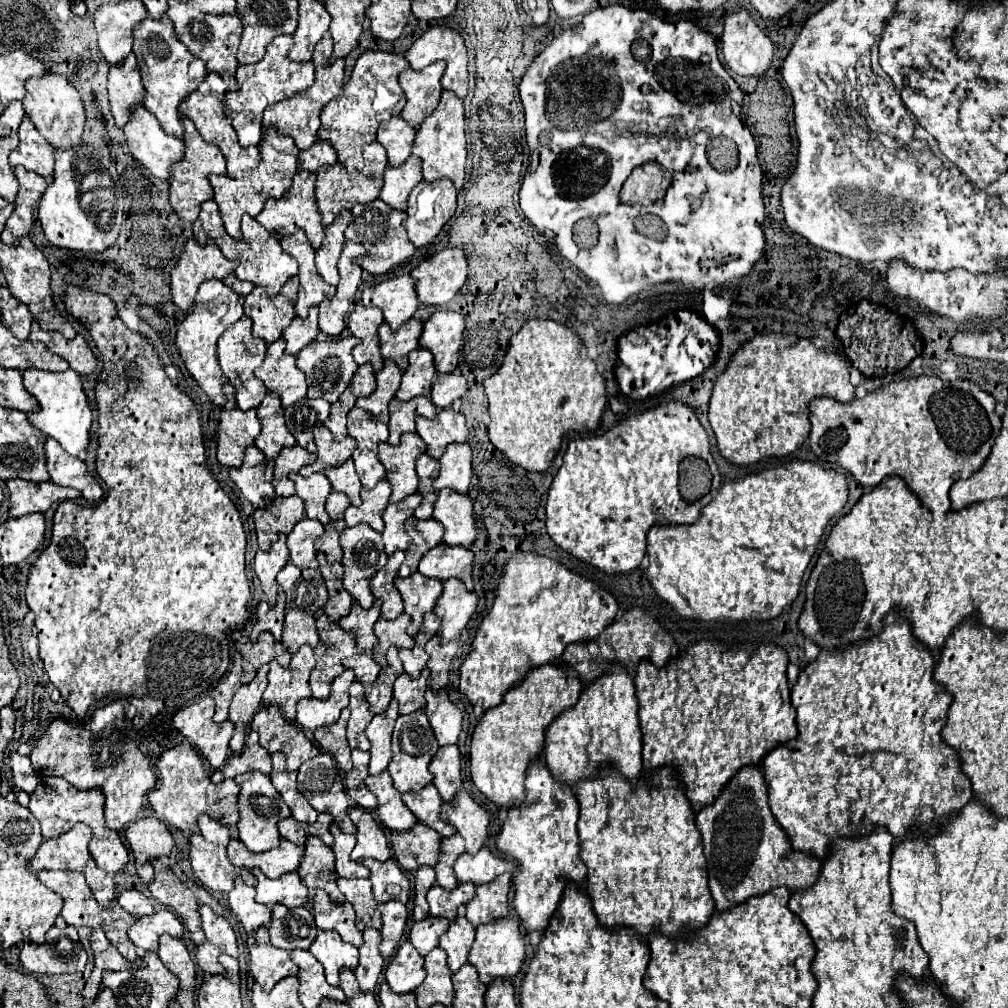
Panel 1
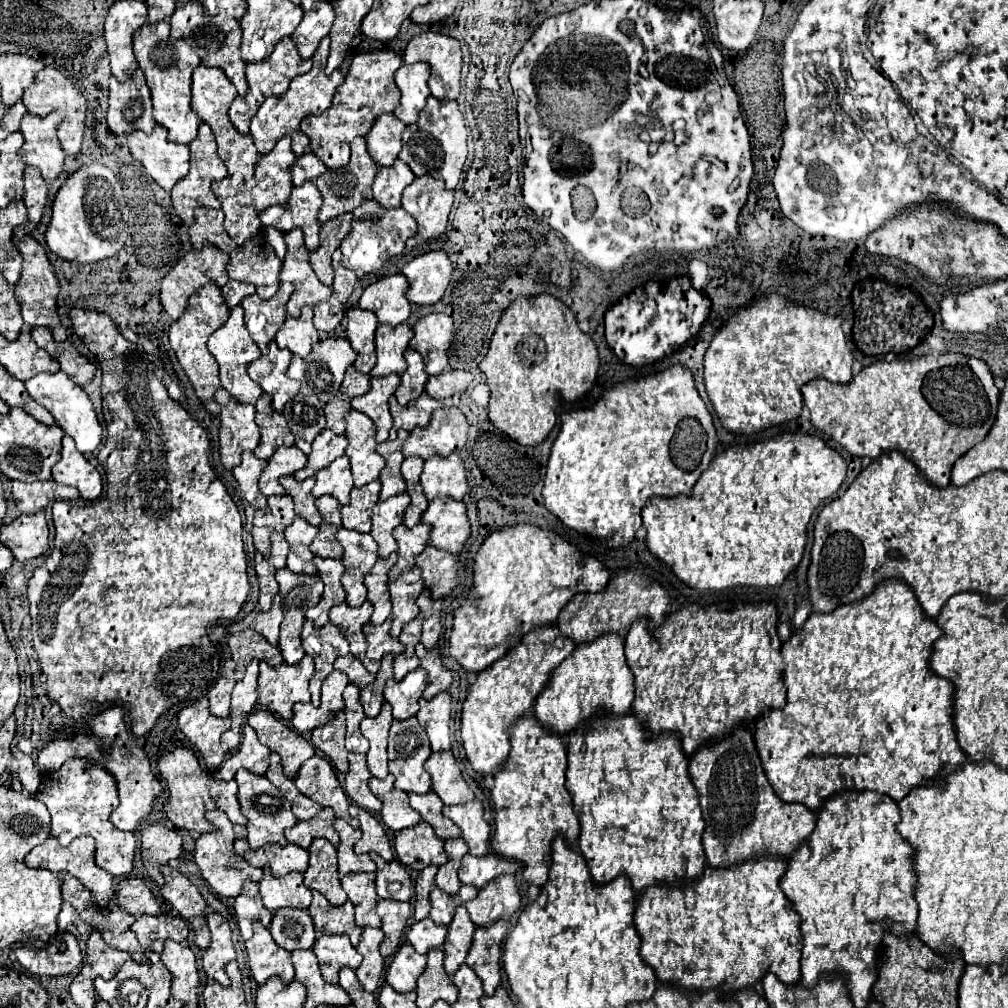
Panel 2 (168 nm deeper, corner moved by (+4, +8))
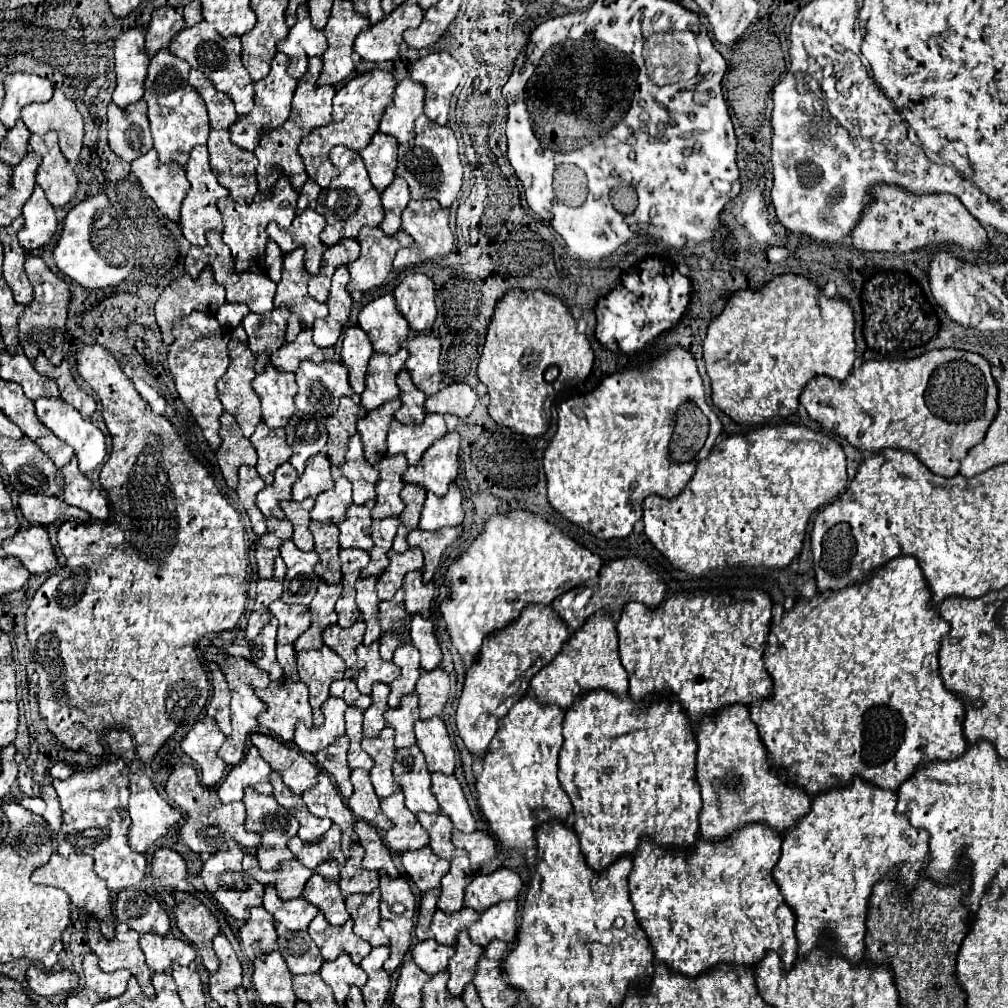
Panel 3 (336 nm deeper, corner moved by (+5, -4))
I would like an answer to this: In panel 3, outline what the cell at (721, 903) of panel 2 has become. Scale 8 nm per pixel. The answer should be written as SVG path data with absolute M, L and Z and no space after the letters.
M748 824L722 844L710 844L700 838L692 852L658 848L644 838L634 854L628 888L636 920L648 936L654 958L686 978L706 974L720 964L756 966L766 952L776 952L784 970L794 968L798 960L794 914L788 904L784 904L784 898L772 880L772 868L780 860L780 844L780 836L764 824Z

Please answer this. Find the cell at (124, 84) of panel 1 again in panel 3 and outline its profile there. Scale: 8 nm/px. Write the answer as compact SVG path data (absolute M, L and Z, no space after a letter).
M144 100L128 108L120 108L114 102L108 104L108 142L112 152L126 162L132 162L152 148Z

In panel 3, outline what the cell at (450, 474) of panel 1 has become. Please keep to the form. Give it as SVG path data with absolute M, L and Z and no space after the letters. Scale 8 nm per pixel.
M452 482L444 496L432 496L432 494L426 496L418 526L422 530L440 530L446 526L458 526L462 524L462 520L464 520L462 492Z

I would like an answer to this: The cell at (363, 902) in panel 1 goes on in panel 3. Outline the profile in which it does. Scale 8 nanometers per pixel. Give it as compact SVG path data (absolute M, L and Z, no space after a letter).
M372 892L368 896L352 894L346 898L346 906L350 912L350 918L354 920L354 932L362 940L366 940L370 946L382 946L388 944L388 938L380 930L380 892Z

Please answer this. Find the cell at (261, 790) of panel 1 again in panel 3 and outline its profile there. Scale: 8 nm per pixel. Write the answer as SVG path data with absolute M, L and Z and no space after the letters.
M246 788L244 790L244 804L246 804L246 830L256 832L256 834L262 836L262 842L260 842L260 846L256 850L256 858L260 862L260 868L264 868L264 870L278 870L284 860L294 858L292 852L288 850L286 842L292 836L296 836L296 832L298 832L296 820L272 796L264 796L264 794L256 792L254 788Z

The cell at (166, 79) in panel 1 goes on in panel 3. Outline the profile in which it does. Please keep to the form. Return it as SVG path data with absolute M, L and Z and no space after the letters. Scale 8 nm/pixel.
M166 48L152 56L148 66L148 76L144 80L144 100L148 102L148 120L152 128L154 148L162 162L178 162L186 166L188 154L196 144L206 144L208 140L208 114L200 94L186 84L190 64L170 54Z

